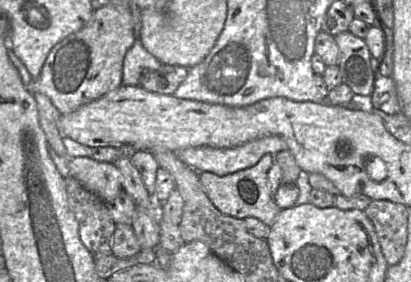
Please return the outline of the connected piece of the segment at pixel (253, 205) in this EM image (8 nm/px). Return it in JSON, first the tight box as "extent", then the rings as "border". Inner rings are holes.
{"extent":[198,153,280,227],"border":[[[267,153],[250,168],[224,176],[202,171],[198,172],[198,177],[206,196],[221,213],[238,219],[253,217],[270,227],[280,210],[270,195],[267,185],[267,173],[272,164],[273,155]]]}

